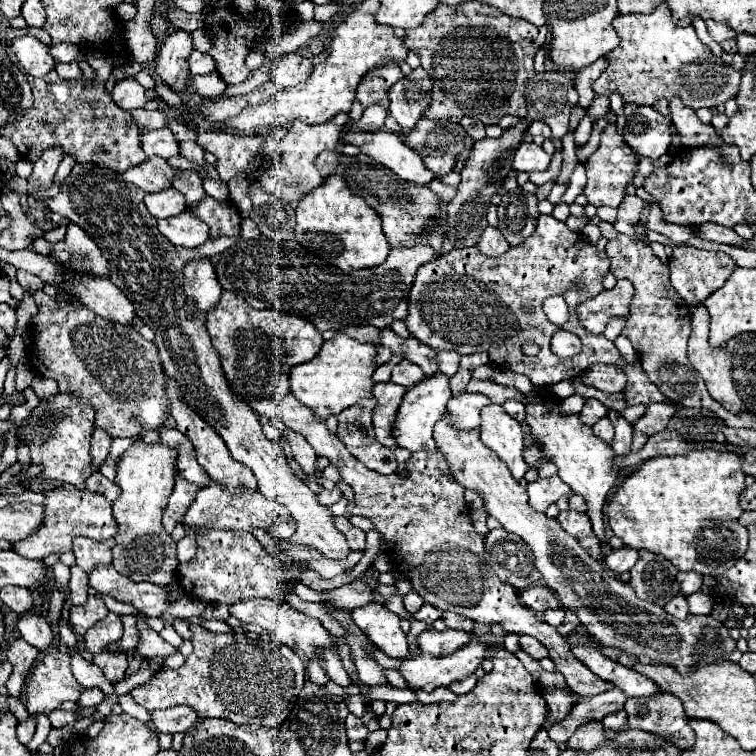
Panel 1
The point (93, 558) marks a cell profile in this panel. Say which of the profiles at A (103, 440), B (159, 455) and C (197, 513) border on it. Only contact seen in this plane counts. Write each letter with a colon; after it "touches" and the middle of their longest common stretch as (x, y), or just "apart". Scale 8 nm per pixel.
A: apart
B: touches (112, 549)
C: apart

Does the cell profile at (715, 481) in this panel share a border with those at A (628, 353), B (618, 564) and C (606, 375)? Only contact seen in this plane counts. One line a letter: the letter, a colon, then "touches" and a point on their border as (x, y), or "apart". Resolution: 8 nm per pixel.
A: apart
B: touches (631, 548)
C: apart

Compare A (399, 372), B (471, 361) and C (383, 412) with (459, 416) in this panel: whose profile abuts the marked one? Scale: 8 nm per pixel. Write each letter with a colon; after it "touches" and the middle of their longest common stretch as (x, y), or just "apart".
A: apart
B: apart
C: apart

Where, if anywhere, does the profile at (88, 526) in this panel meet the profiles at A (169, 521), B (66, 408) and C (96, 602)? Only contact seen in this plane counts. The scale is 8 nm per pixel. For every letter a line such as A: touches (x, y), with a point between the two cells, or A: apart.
A: apart
B: touches (65, 482)
C: apart

